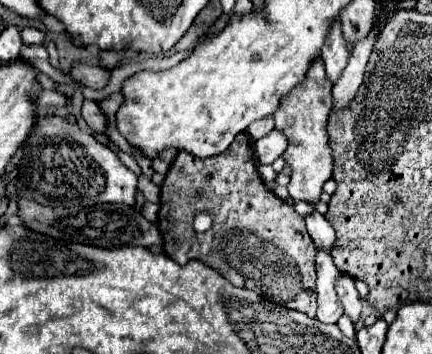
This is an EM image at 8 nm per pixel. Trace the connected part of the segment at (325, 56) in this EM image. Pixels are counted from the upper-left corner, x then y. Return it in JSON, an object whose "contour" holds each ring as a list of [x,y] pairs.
{"contour":[[[336,19],[326,35],[326,41],[322,45],[320,57],[326,65],[326,75],[336,83],[336,79],[340,79],[340,73],[344,71],[344,65],[348,61],[348,43],[342,37],[342,29],[340,29],[340,19]]]}

